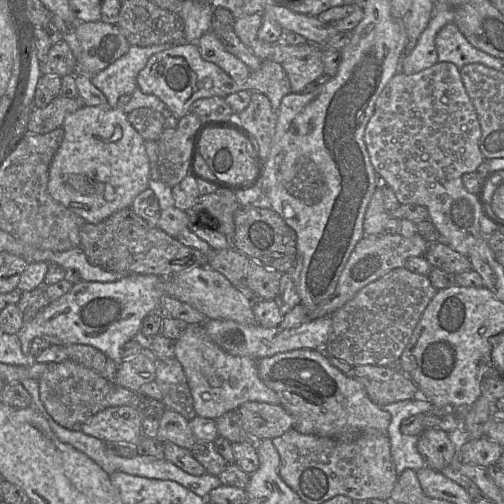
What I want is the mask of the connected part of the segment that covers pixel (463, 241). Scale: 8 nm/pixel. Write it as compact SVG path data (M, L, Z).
M437 62L430 68L411 75L406 75L401 72L395 74L377 98L374 113L370 118L364 133L364 141L367 151L369 153L372 166L380 178L380 183L386 184L392 188L400 205L415 204L426 207L429 211L431 222L441 235L441 241L449 245L453 250L465 256L468 256L470 250L477 241L481 237L484 237L480 227L480 218L482 214L480 213L479 204L475 195L467 191L462 182L462 176L464 174L475 172L485 160L479 148L480 138L481 126L476 110L462 82L460 69L451 62Z

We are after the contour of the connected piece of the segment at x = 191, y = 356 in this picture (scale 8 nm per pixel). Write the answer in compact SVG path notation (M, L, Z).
M189 324L176 340L175 358L184 370L195 413L201 418L216 420L229 411L237 411L246 402L280 404L277 393L260 379L258 360L223 351L206 335L202 324Z

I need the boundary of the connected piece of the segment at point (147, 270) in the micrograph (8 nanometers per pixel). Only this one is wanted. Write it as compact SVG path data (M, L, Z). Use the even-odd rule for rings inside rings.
M131 207L121 209L105 220L90 224L84 222L79 231L80 248L88 262L118 275L157 275L171 277L181 271L208 266L208 256L185 246L158 226L151 225L138 216Z

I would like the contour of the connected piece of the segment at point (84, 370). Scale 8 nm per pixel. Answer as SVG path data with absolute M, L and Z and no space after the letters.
M73 360L60 363L48 363L48 367L37 380L40 399L46 412L60 426L81 431L82 426L100 411L118 406L139 408L141 394L115 385L99 373Z

